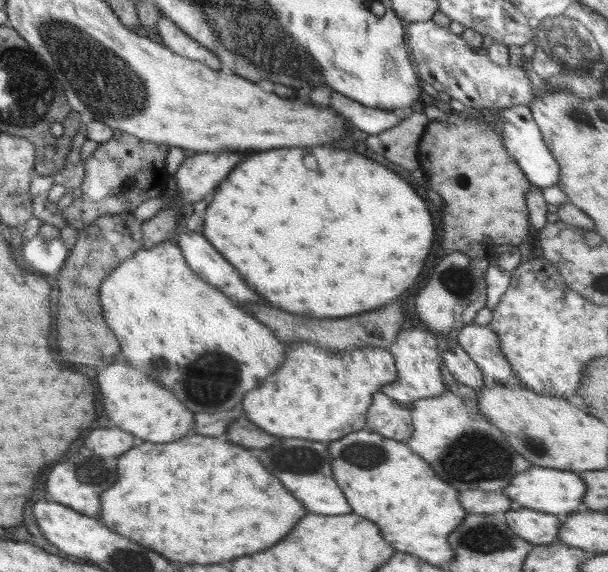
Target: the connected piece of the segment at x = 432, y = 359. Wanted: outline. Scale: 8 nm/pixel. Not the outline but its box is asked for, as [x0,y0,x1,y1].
[380,329,448,408]

